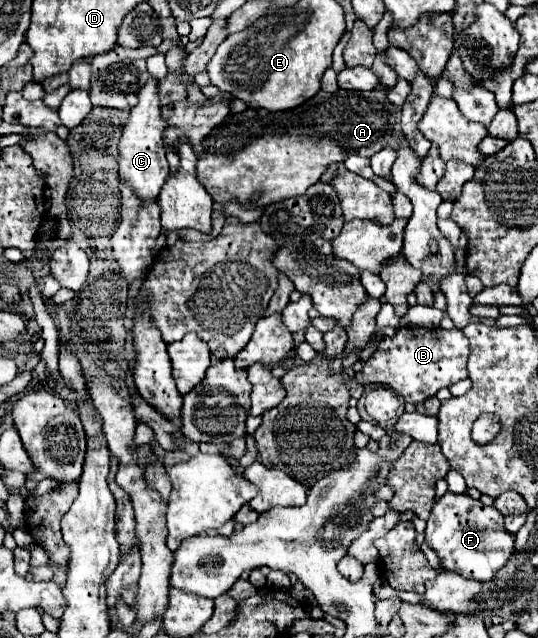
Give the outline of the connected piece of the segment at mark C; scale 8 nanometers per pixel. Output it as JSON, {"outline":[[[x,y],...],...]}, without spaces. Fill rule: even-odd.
{"outline":[[[151,76],[147,84],[139,88],[137,100],[137,106],[129,110],[129,118],[123,124],[123,136],[119,140],[119,178],[133,188],[139,200],[153,202],[169,176],[169,164],[163,148],[163,130],[167,122],[161,114],[159,80],[155,76]]]}

